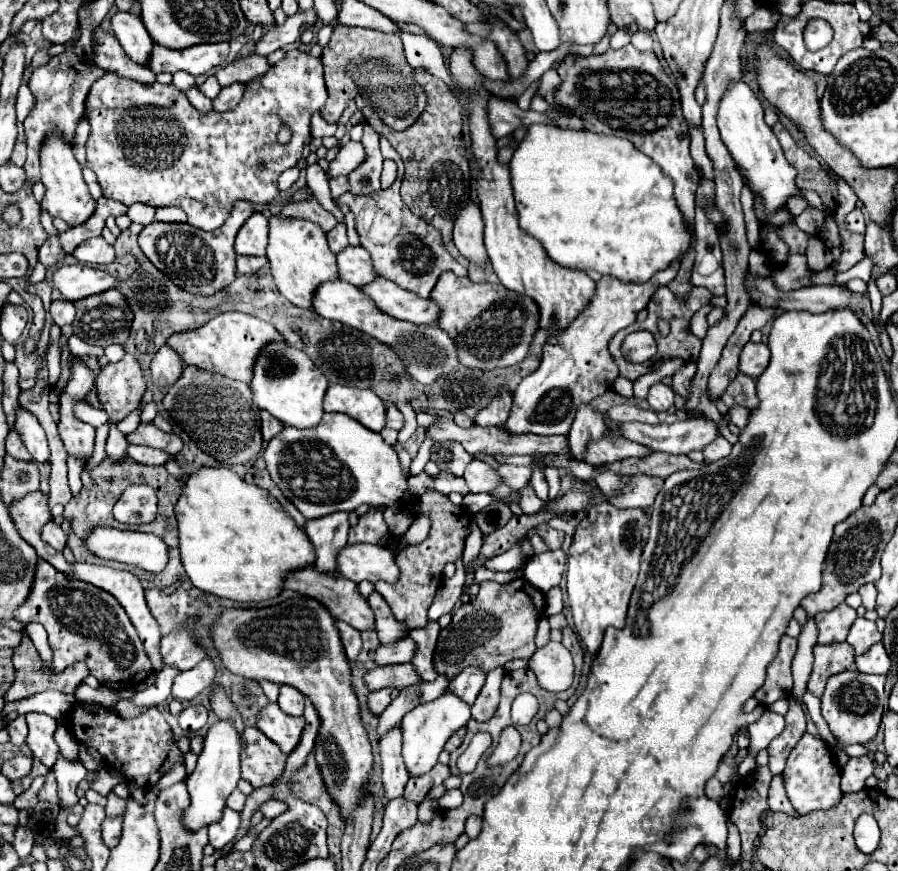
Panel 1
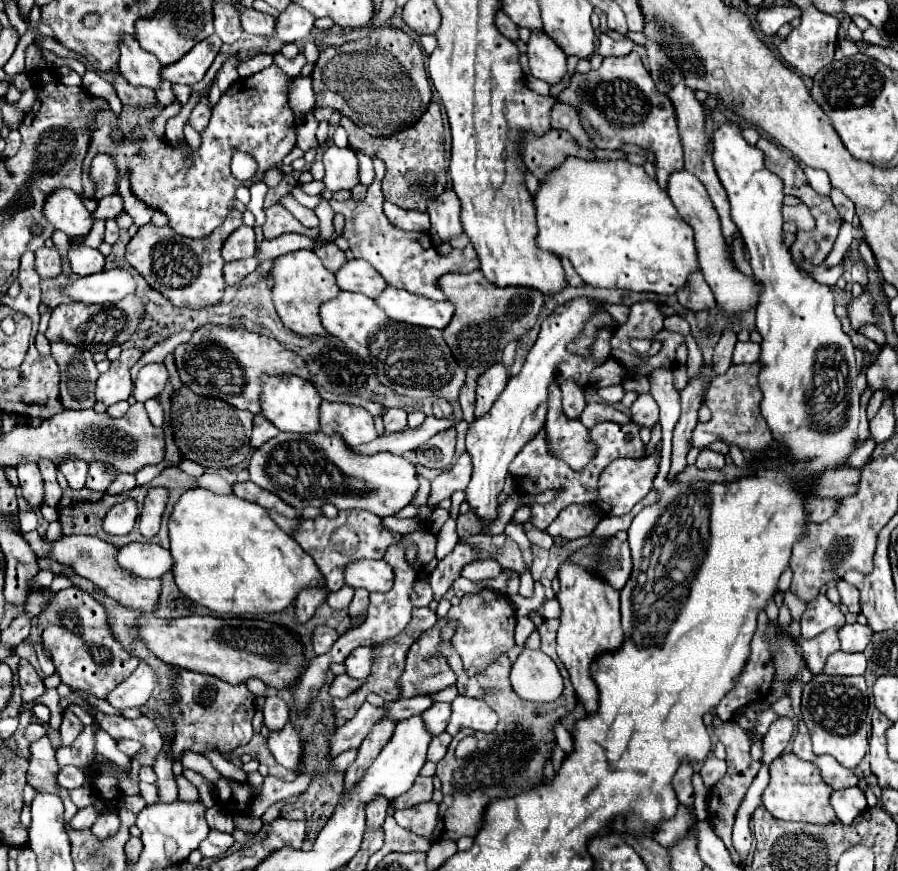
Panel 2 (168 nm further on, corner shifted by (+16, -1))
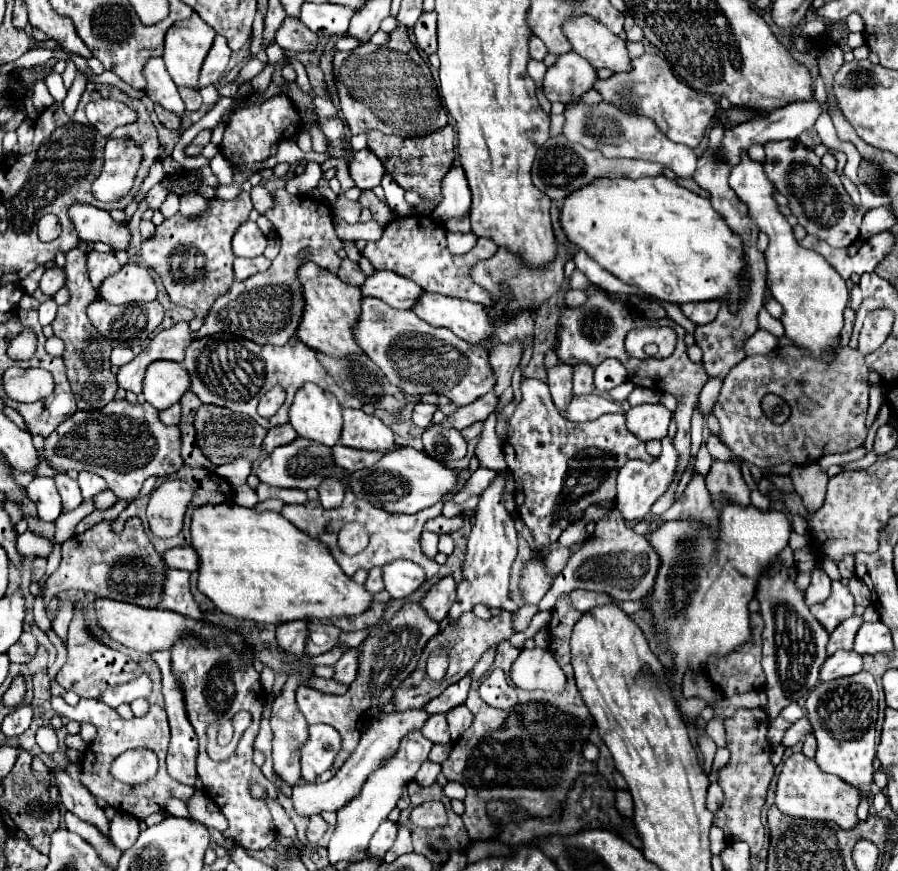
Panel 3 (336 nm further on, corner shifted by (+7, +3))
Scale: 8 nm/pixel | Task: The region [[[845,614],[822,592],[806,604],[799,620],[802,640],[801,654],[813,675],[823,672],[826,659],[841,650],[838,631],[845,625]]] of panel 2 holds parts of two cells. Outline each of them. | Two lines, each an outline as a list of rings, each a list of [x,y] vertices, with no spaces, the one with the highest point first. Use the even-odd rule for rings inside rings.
[[[822,592],[806,604],[804,614],[799,620],[803,640],[821,635],[823,631],[841,629],[845,625],[845,614],[839,605],[832,603]]]
[[[839,629],[826,630],[815,638],[801,640],[800,648],[805,666],[813,675],[822,673],[828,656],[841,650],[838,631]]]

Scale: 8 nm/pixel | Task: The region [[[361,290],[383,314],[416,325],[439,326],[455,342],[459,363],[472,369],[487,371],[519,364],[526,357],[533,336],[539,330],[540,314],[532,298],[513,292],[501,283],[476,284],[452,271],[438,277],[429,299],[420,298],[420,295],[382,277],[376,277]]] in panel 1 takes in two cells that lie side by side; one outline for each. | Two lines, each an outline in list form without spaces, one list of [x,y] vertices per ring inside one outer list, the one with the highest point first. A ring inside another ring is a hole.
[[[447,271],[438,277],[429,300],[439,306],[435,324],[451,335],[459,363],[472,369],[487,371],[519,364],[539,330],[540,314],[536,302],[501,283],[476,284],[467,277]]]
[[[376,277],[361,290],[375,302],[378,310],[392,318],[416,325],[435,324],[438,320],[439,306],[436,303],[400,288],[395,282]]]

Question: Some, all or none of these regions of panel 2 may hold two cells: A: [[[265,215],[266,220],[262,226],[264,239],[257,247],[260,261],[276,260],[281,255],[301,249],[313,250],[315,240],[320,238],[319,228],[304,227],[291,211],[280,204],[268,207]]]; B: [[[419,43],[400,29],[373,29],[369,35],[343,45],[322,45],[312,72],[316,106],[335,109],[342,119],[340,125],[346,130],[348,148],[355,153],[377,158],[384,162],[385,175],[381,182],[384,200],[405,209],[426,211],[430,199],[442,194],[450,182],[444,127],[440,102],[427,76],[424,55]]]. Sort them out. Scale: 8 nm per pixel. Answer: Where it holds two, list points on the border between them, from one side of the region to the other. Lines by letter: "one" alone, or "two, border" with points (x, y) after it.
A: two, border (264, 238), (278, 236), (290, 231), (305, 235), (314, 240)
B: two, border (436, 100), (428, 105), (417, 121), (387, 135), (369, 134), (347, 116), (342, 116)

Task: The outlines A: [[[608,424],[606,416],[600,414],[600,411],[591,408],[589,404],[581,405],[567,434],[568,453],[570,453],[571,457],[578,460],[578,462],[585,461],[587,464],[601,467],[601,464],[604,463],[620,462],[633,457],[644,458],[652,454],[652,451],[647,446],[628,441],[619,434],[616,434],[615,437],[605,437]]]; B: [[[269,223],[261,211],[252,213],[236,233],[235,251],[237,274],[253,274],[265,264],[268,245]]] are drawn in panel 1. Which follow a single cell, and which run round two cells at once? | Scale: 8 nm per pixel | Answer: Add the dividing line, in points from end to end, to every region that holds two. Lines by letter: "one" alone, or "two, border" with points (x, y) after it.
A: two, border (603, 435), (599, 439), (592, 440), (587, 445), (583, 456), (584, 460)
B: two, border (237, 255), (251, 255), (265, 255)

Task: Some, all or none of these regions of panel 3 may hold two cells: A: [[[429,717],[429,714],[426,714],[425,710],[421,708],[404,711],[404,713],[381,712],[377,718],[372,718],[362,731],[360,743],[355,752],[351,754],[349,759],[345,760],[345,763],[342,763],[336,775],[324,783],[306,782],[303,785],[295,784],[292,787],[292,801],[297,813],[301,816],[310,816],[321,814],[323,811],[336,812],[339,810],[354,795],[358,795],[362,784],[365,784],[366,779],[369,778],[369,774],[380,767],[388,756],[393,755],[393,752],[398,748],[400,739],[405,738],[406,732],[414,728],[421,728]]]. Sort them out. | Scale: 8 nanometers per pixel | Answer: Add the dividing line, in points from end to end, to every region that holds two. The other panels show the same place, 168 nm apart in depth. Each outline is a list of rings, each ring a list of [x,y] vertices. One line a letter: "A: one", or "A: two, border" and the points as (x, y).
A: one

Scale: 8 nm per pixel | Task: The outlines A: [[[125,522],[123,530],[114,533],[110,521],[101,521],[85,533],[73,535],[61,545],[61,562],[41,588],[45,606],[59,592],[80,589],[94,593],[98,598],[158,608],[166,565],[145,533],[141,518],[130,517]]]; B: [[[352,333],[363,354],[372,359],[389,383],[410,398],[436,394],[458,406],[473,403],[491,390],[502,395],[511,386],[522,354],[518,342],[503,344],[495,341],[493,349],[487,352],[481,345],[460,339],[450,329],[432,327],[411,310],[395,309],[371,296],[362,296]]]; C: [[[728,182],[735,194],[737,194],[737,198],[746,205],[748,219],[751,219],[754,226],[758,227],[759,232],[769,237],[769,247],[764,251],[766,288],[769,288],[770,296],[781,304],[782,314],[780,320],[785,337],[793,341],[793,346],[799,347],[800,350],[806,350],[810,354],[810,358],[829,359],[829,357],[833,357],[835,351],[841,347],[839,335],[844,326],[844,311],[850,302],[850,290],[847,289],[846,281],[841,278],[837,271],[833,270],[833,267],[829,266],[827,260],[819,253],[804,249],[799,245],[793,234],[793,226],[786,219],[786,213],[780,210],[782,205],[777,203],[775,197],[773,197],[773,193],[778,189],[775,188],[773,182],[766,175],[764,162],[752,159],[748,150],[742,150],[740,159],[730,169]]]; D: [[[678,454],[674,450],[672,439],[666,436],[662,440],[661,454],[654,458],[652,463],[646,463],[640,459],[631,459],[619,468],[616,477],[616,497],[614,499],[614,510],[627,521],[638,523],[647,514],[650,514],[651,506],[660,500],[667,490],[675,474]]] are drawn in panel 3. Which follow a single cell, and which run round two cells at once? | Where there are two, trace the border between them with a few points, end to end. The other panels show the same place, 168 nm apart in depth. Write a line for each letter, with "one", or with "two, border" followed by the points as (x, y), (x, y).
A: one
B: two, border (489, 352), (488, 362), (494, 379), (492, 389)
C: one
D: one

